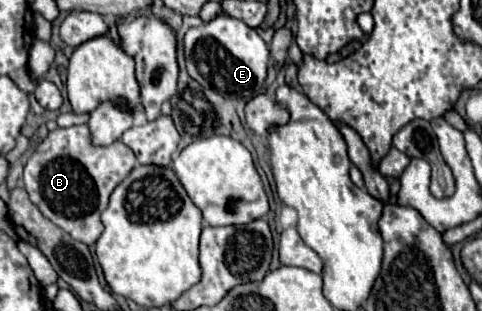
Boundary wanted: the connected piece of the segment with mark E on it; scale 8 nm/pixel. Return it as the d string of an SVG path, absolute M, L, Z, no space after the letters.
M217 16L215 20L191 28L185 34L185 64L189 76L197 80L203 88L215 90L227 100L245 100L263 92L263 82L267 78L269 46L263 38L249 28L243 20L231 16Z

